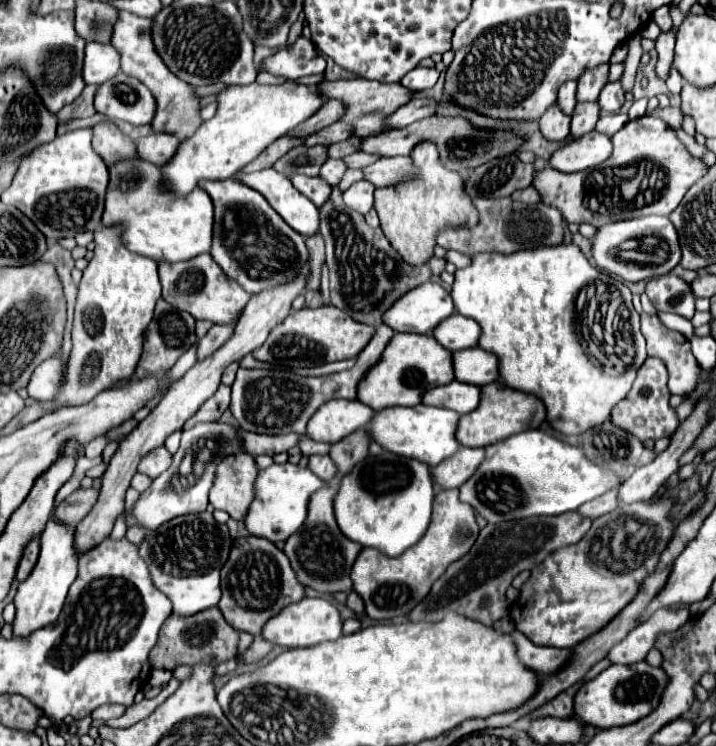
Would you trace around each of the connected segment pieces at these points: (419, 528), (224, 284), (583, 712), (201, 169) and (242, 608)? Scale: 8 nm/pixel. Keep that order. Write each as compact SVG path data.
M394 454L368 456L344 476L334 498L334 512L340 530L362 546L378 548L388 556L400 556L414 546L430 524L434 488L424 462Z
M200 254L194 260L184 260L176 264L158 262L160 284L162 284L162 298L168 300L174 308L180 308L192 314L196 320L210 320L214 324L228 324L238 318L250 300L250 294L240 288L234 280L230 280L220 266L212 260L210 254Z
M636 662L630 666L612 664L596 678L586 680L574 696L574 714L590 726L596 728L612 728L626 726L644 716L648 716L658 704L660 696L668 684L668 676L662 668L652 668L646 662Z
M292 80L276 86L264 86L258 82L248 86L228 86L218 94L218 116L206 120L192 138L180 144L176 156L162 166L168 190L178 196L186 196L202 178L232 178L234 172L260 156L268 144L286 136L292 128L314 116L324 102L324 96L316 96L312 86L296 84Z
M258 536L234 540L230 556L222 568L220 590L222 598L218 608L222 610L228 624L252 636L260 636L262 626L284 606L304 598L304 586L300 586L296 580L286 554L278 550L270 540Z

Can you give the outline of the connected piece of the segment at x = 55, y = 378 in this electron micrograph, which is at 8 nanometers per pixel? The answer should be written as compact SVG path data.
M54 356L50 360L44 360L32 374L28 382L28 394L34 400L52 400L60 388L62 374L64 374L64 362Z

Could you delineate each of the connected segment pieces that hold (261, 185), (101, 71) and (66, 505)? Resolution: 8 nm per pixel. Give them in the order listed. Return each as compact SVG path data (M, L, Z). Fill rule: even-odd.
M268 168L252 174L238 172L234 178L258 190L270 202L270 206L284 218L284 222L302 236L312 236L318 230L318 208L306 196L300 196L300 192L284 174Z
M86 44L86 58L84 58L84 82L86 84L104 84L112 76L120 72L120 54L112 44Z
M88 488L88 490L76 490L70 494L66 500L62 500L54 508L54 518L60 520L60 524L78 524L96 504L98 500L98 490Z

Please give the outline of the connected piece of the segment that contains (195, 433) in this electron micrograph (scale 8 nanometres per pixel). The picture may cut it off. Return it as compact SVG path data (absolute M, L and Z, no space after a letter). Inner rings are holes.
M198 422L188 430L182 430L182 442L178 452L174 454L172 466L162 472L146 492L140 494L132 510L124 512L126 526L140 526L148 530L156 530L160 524L184 516L204 512L208 506L208 490L214 482L216 466L224 456L236 454L240 450L240 438L236 436L236 428L222 422Z

